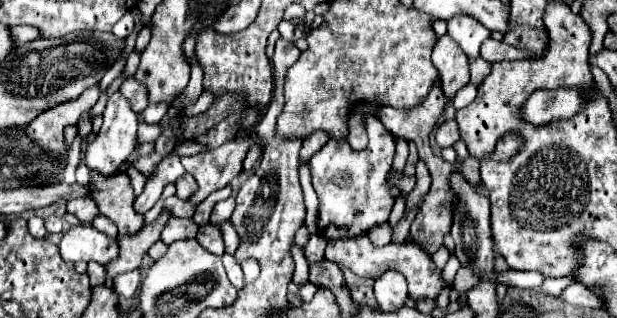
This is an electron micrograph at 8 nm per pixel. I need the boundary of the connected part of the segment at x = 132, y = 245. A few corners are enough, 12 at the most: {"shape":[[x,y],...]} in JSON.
{"shape":[[164,207],[158,219],[132,237],[118,237],[120,255],[106,265],[108,277],[140,267],[146,251],[174,217]]}

